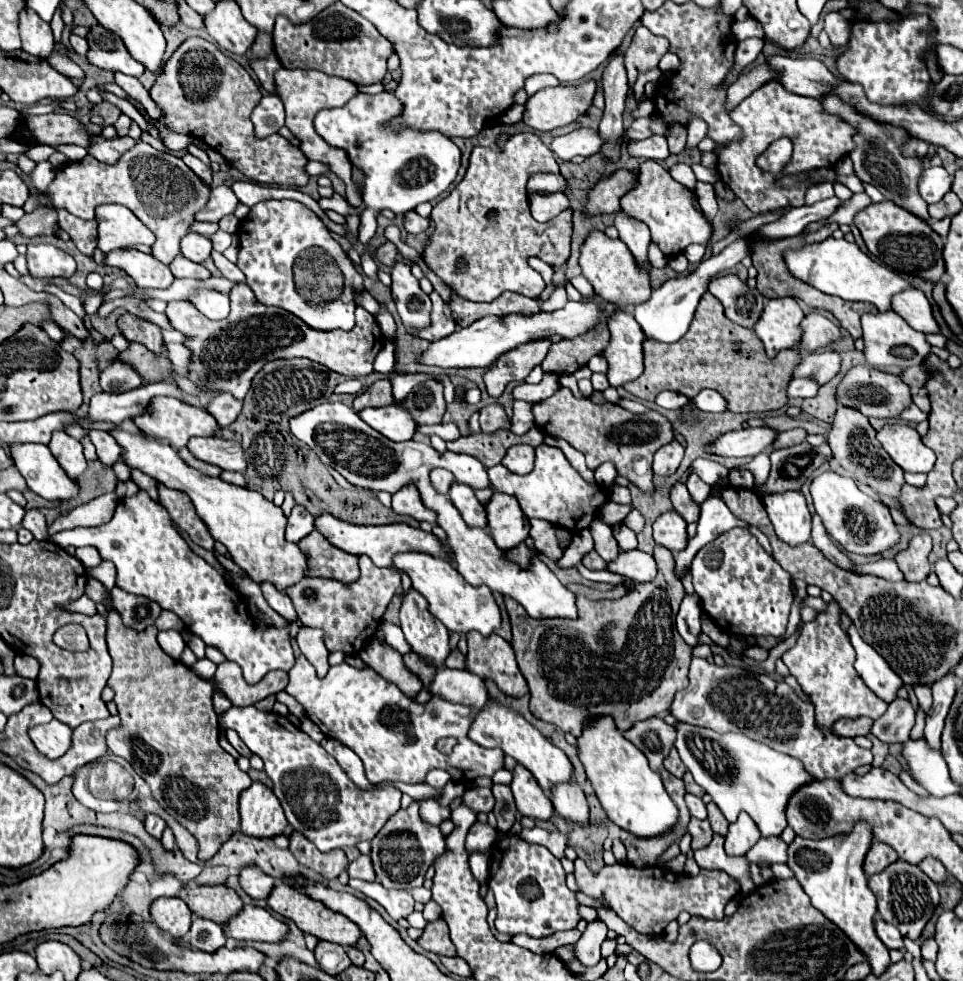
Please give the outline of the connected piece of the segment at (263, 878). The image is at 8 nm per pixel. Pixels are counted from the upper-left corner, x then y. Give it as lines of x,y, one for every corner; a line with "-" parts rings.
257,867
243,869
239,875
239,883
251,899
267,899
271,889
275,887
275,879
261,873

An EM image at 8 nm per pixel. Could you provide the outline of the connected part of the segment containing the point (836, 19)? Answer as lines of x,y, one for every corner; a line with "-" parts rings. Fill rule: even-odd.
827,13
825,15
824,29
833,47
845,47
849,43
851,23
841,13

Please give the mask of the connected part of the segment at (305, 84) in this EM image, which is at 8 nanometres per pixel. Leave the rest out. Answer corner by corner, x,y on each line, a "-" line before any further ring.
279,69
275,73
275,95
283,101
285,105
285,111
287,111
287,121
285,121
285,127
301,141
299,143
299,149
303,151
303,155
309,159
309,161
319,161
319,163
325,163
329,165
329,169
341,177
347,185
347,203
353,207
353,209
359,209
361,207
361,195
359,195
359,189
355,187
355,183
351,181
351,163
349,163
349,157
345,157
345,151
337,151
333,147
329,147
313,129
313,117
317,111
325,109
325,107
341,107
343,103
349,101
349,97
357,95
357,85
351,83
351,81
345,81
341,77
329,77
321,71
305,71
305,69

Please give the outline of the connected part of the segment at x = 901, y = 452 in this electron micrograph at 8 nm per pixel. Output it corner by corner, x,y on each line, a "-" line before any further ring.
885,425
877,433
877,441
905,473
929,473
933,469
935,453
921,443
911,425

